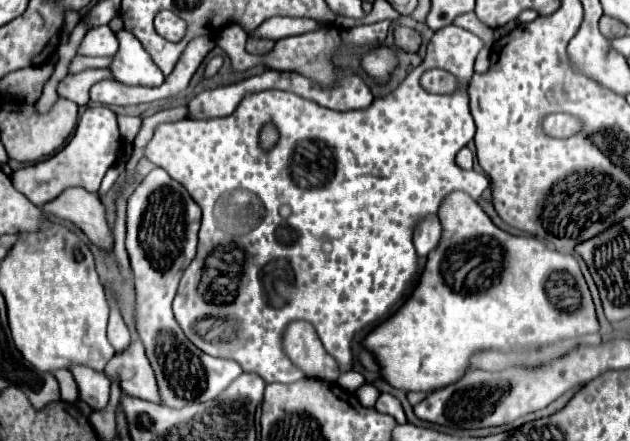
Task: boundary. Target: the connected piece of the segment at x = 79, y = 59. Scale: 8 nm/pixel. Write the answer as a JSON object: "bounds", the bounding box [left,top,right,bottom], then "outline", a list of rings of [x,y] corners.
{"bounds":[69,54,111,74],"outline":[[[77,54],[77,56],[69,62],[69,72],[75,74],[75,72],[87,70],[87,68],[109,68],[109,64],[111,64],[111,58],[89,58],[89,56]]]}

